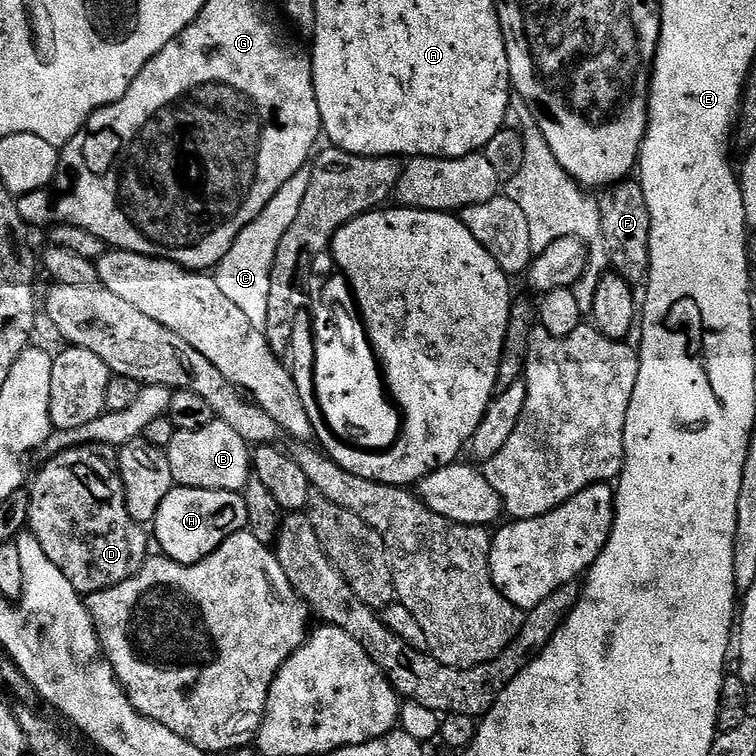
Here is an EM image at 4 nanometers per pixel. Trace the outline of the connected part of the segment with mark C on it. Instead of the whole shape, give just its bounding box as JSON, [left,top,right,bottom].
[214,167,311,330]

